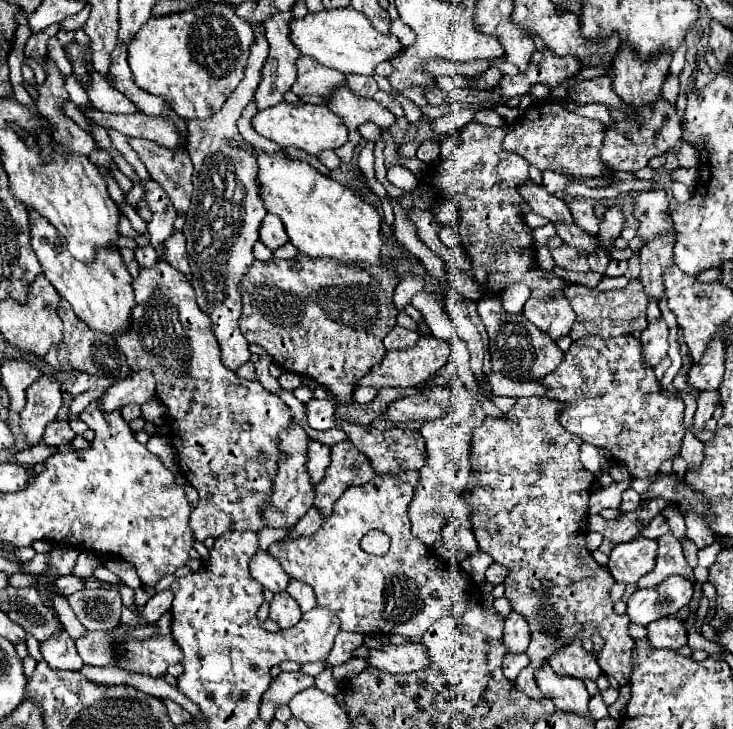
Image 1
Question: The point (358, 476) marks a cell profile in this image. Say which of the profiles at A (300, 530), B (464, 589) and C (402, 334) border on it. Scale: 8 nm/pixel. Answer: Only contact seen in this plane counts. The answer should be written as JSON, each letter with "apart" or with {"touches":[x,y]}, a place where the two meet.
{"A":{"touches":[318,512]},"B":{"touches":[345,492]},"C":"apart"}

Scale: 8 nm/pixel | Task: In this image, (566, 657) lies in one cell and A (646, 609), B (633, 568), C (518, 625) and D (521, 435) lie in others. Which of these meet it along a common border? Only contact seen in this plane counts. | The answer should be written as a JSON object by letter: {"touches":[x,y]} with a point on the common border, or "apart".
{"A":"apart","B":"apart","C":"apart","D":{"touches":[562,648]}}

